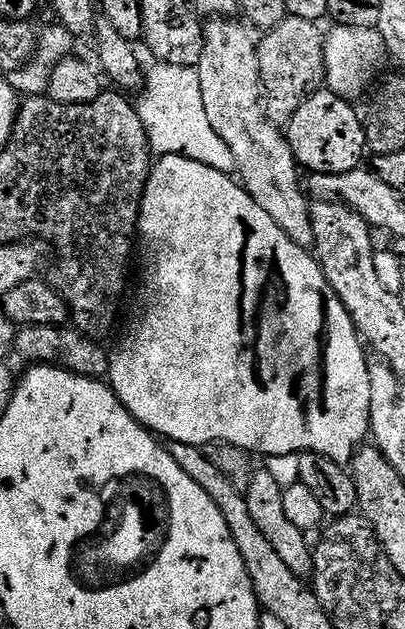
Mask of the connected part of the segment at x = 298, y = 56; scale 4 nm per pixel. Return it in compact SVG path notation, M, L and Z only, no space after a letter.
M287 17L275 28L264 32L257 43L257 61L263 88L263 106L268 122L274 125L288 124L290 117L301 108L302 103L322 86L325 78L325 35L317 23L306 19Z

